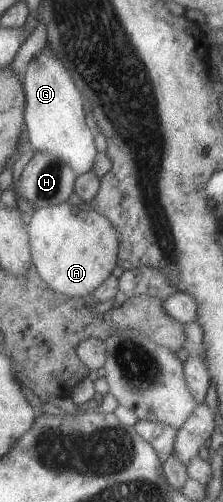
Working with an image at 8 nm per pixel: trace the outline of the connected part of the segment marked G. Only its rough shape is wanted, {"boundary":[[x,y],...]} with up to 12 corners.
{"boundary":[[48,44],[21,80],[27,146],[93,169],[84,100]]}

